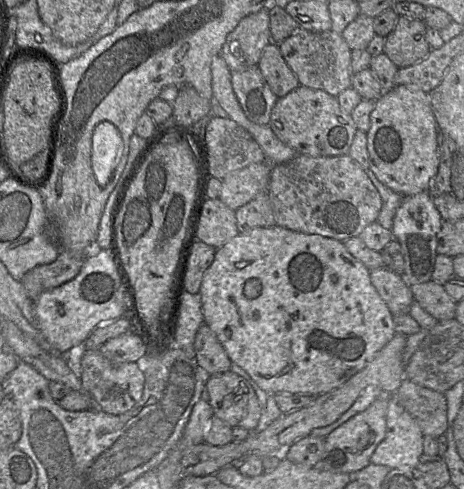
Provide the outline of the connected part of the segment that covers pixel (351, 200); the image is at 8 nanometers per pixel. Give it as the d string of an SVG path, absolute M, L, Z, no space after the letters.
M297 154L292 160L273 165L268 182L268 197L276 226L305 234L318 234L339 241L359 237L363 229L377 222L381 197L364 169L349 155L311 157Z

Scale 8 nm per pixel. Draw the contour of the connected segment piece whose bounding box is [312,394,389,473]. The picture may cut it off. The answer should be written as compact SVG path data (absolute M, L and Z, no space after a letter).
M382 394L364 411L352 416L324 437L324 450L312 467L342 473L352 473L366 467L371 462L375 448L384 438L388 404L389 395Z

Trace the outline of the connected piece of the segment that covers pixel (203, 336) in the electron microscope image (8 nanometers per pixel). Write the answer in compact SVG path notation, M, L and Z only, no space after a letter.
M203 323L194 339L194 351L198 364L210 375L230 370L230 361L224 347L210 327Z

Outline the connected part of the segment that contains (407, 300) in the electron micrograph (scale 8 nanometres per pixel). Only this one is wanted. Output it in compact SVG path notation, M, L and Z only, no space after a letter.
M384 266L371 269L370 278L392 315L409 314L414 300L410 286L404 281L402 274L395 273Z

